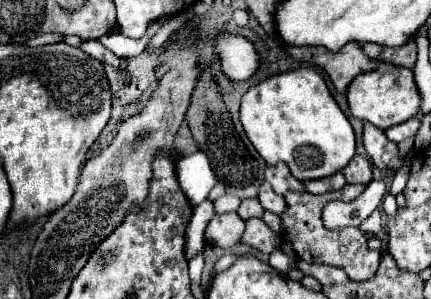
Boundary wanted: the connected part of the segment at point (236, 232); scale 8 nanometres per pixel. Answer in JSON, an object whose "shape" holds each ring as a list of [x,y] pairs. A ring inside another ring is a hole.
{"shape":[[[237,212],[215,214],[205,228],[205,242],[219,248],[231,248],[241,240],[243,230],[245,222],[239,218]]]}

